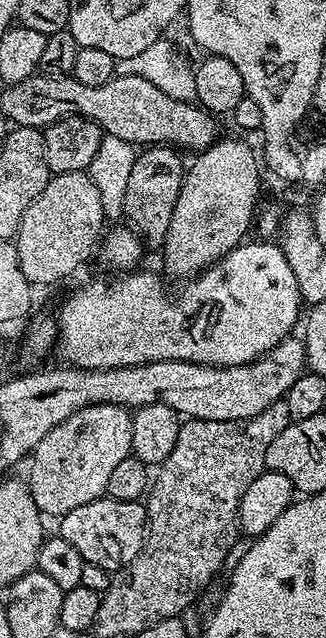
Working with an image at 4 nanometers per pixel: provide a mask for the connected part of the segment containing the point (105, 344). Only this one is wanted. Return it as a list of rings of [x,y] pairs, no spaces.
[[[261,240],[265,242],[246,241],[244,244],[234,248],[225,258],[220,258],[214,266],[207,270],[202,270],[196,275],[181,291],[178,292],[177,298],[172,298],[165,291],[165,286],[153,274],[137,274],[138,272],[129,272],[124,276],[117,276],[114,282],[89,282],[86,286],[81,286],[65,303],[61,306],[61,315],[56,315],[55,321],[59,327],[59,350],[65,353],[65,358],[70,367],[78,370],[110,370],[111,368],[119,368],[120,366],[138,366],[139,364],[147,364],[148,362],[166,362],[167,360],[175,360],[176,362],[194,362],[200,366],[238,366],[239,364],[247,364],[254,362],[257,358],[275,348],[279,343],[290,337],[294,333],[293,325],[302,317],[301,308],[303,309],[303,301],[299,290],[299,284],[296,283],[295,273],[292,272],[286,256],[281,251],[280,245],[271,243],[269,240]]]

